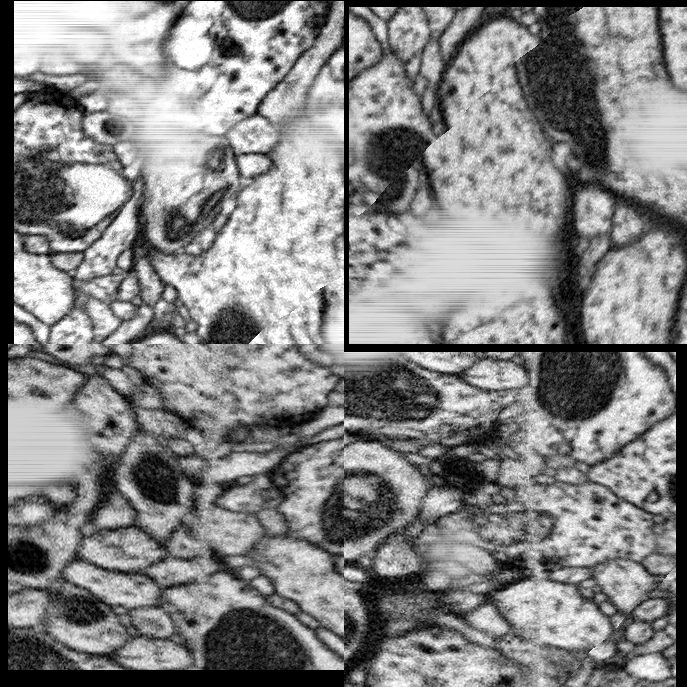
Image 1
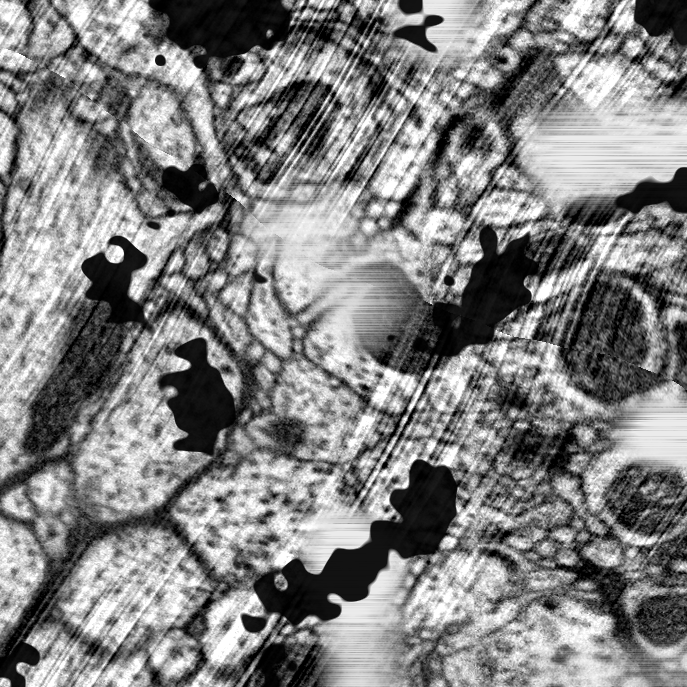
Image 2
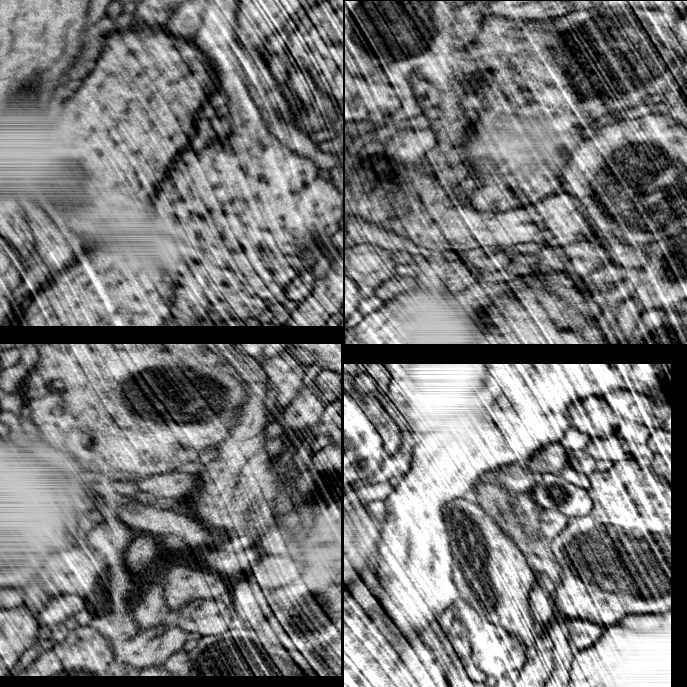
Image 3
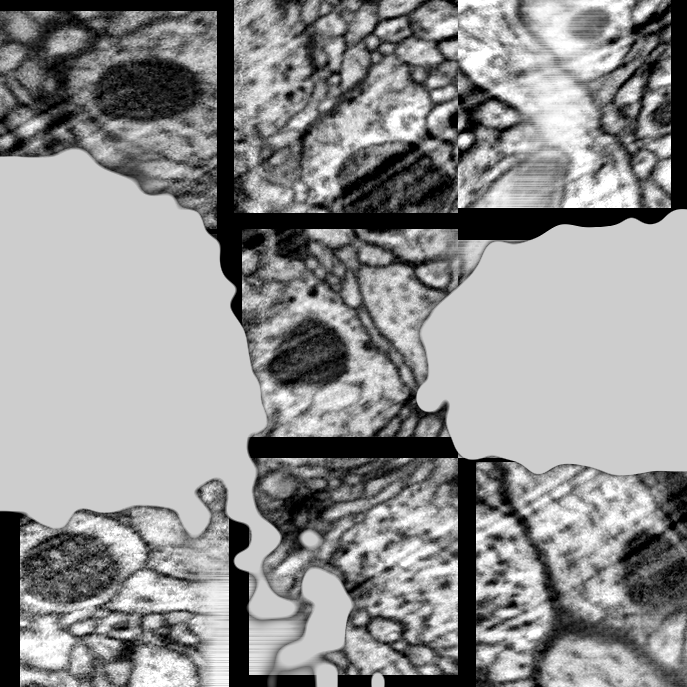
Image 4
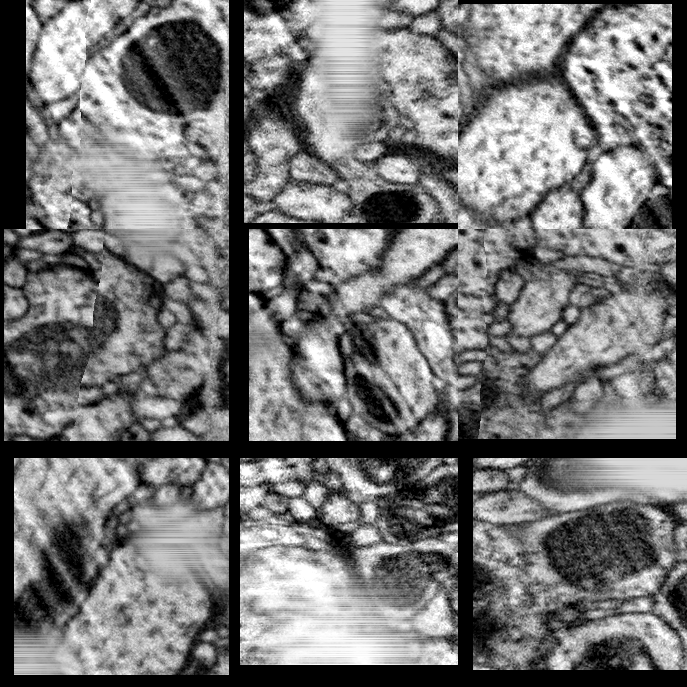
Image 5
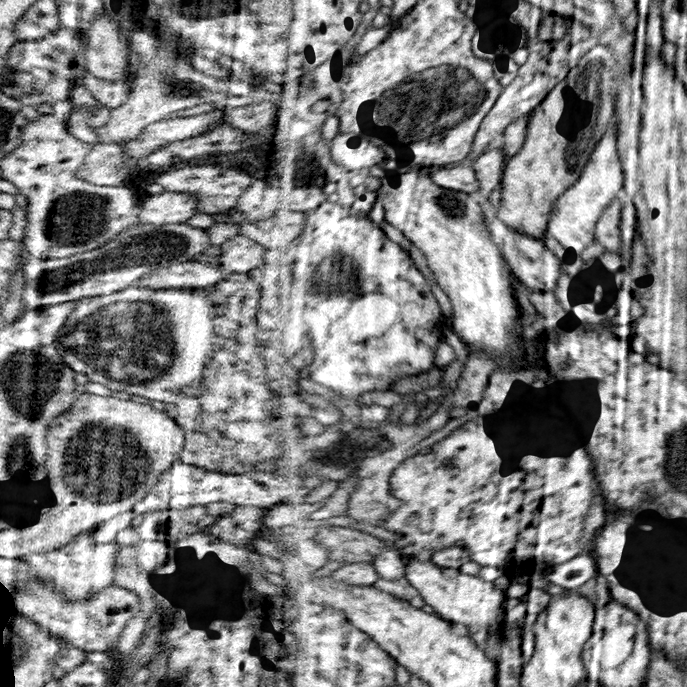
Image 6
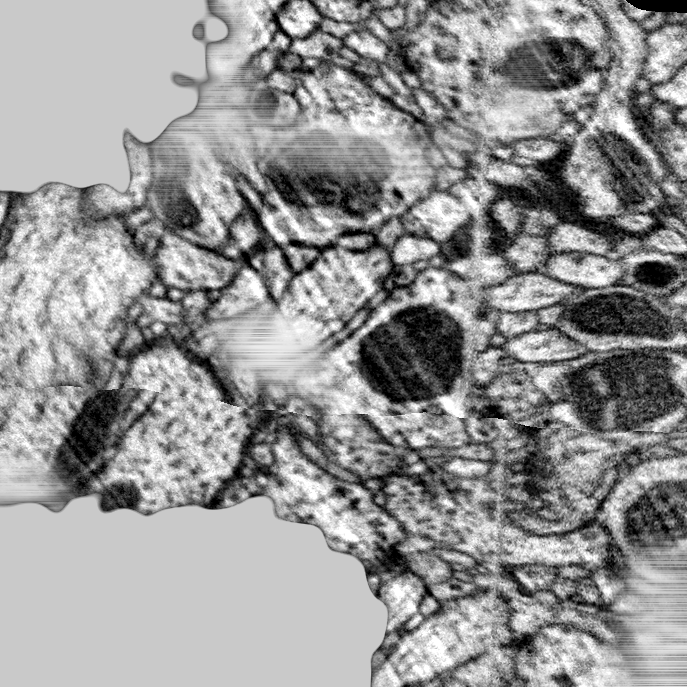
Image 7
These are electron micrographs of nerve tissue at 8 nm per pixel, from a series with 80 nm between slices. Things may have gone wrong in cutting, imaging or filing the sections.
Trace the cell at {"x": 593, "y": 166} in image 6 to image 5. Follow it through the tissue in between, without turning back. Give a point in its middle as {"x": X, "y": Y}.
{"x": 181, "y": 469}

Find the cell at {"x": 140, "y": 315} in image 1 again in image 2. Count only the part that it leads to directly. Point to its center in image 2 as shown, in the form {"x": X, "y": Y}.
{"x": 235, "y": 332}

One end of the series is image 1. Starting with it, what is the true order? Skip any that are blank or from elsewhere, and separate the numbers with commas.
1, 2, 5, 7, 3, 4, 6

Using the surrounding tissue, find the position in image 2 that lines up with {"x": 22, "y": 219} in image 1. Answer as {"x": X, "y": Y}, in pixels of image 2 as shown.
{"x": 318, "y": 164}

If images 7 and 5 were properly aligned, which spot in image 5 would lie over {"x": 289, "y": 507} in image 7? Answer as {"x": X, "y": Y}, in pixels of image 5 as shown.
{"x": 656, "y": 35}

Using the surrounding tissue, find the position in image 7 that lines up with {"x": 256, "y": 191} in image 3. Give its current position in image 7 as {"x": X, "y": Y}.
{"x": 313, "y": 516}

